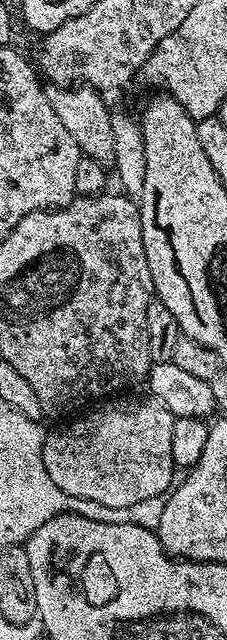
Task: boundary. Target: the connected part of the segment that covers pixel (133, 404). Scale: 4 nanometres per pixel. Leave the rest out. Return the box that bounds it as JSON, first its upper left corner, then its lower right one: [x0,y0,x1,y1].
[43,397,177,507]

